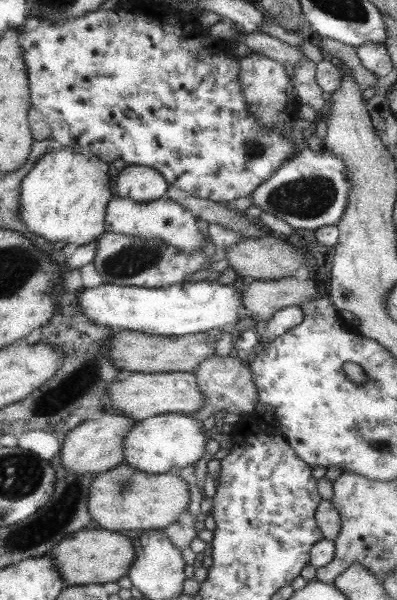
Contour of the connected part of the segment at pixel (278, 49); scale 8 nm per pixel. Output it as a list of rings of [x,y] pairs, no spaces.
[[[261,32],[250,33],[245,39],[245,44],[251,48],[252,52],[271,58],[279,64],[287,64],[291,68],[295,68],[304,56],[298,48],[291,47]]]

